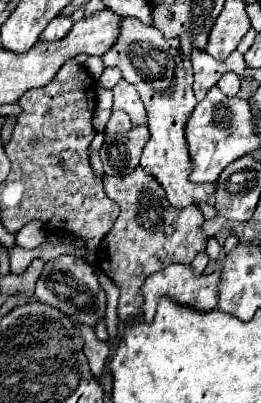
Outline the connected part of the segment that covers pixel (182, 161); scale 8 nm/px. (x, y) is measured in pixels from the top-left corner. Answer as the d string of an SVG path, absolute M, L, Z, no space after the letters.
M121 16L119 36L115 44L105 54L101 54L101 60L107 68L119 68L123 78L139 90L141 100L145 104L149 116L151 140L143 150L141 168L147 174L155 176L155 180L167 192L167 200L177 210L183 210L187 206L197 206L199 202L209 202L211 194L215 192L215 186L191 184L189 180L193 166L191 166L189 146L185 140L185 128L195 110L197 98L193 94L193 68L189 58L183 56L179 40L175 38L167 40L161 36L157 28Z

